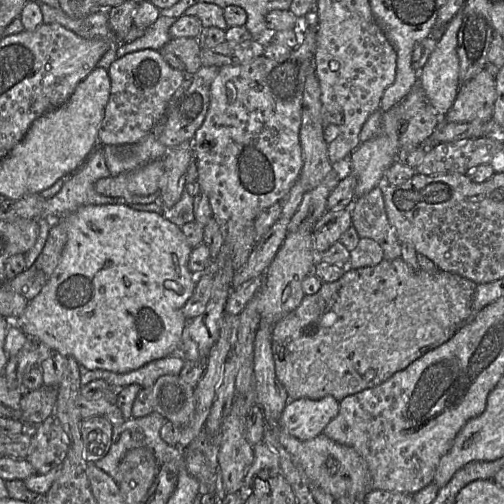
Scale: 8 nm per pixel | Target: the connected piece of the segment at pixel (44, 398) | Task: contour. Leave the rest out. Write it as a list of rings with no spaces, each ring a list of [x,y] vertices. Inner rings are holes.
[[[43,385],[37,390],[25,391],[20,402],[25,424],[38,425],[54,417],[57,402],[57,388]]]

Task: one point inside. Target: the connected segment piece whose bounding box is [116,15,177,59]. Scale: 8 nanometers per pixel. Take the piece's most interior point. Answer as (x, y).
(155, 37)

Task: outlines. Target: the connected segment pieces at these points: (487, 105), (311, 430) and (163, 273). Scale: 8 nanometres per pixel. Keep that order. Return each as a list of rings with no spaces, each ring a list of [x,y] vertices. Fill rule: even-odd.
[[[483,69],[460,85],[453,107],[445,117],[450,123],[489,121],[493,119],[495,101],[495,77]]]
[[[331,395],[320,399],[289,400],[282,412],[280,423],[292,436],[300,440],[310,440],[323,432],[339,409],[340,401]]]
[[[127,204],[87,205],[62,219],[67,229],[67,242],[50,279],[39,294],[28,302],[24,313],[19,318],[18,326],[21,330],[29,338],[40,342],[46,350],[55,350],[65,357],[73,357],[89,370],[103,369],[126,373],[180,350],[182,334],[188,321],[183,314],[183,307],[192,296],[197,284],[197,277],[188,266],[193,248],[189,245],[181,227],[159,213],[136,210]]]

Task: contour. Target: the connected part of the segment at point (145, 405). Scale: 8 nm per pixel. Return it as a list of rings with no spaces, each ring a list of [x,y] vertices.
[[[163,375],[154,385],[140,390],[133,404],[132,418],[158,412],[182,428],[189,423],[195,409],[194,389],[183,383],[179,375]]]

